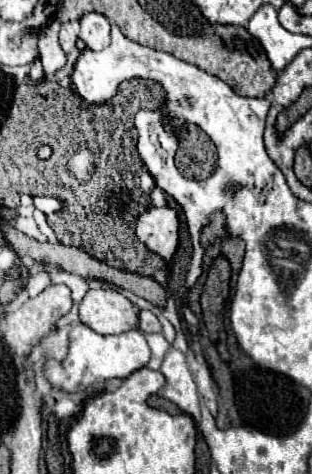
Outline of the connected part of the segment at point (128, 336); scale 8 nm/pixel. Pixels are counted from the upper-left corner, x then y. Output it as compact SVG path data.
M75 324L69 330L67 356L59 360L49 360L45 364L45 378L53 388L63 392L81 392L87 388L99 390L99 386L109 378L127 378L135 370L149 362L149 346L141 330L127 330L113 336L103 336L93 332L85 324Z

